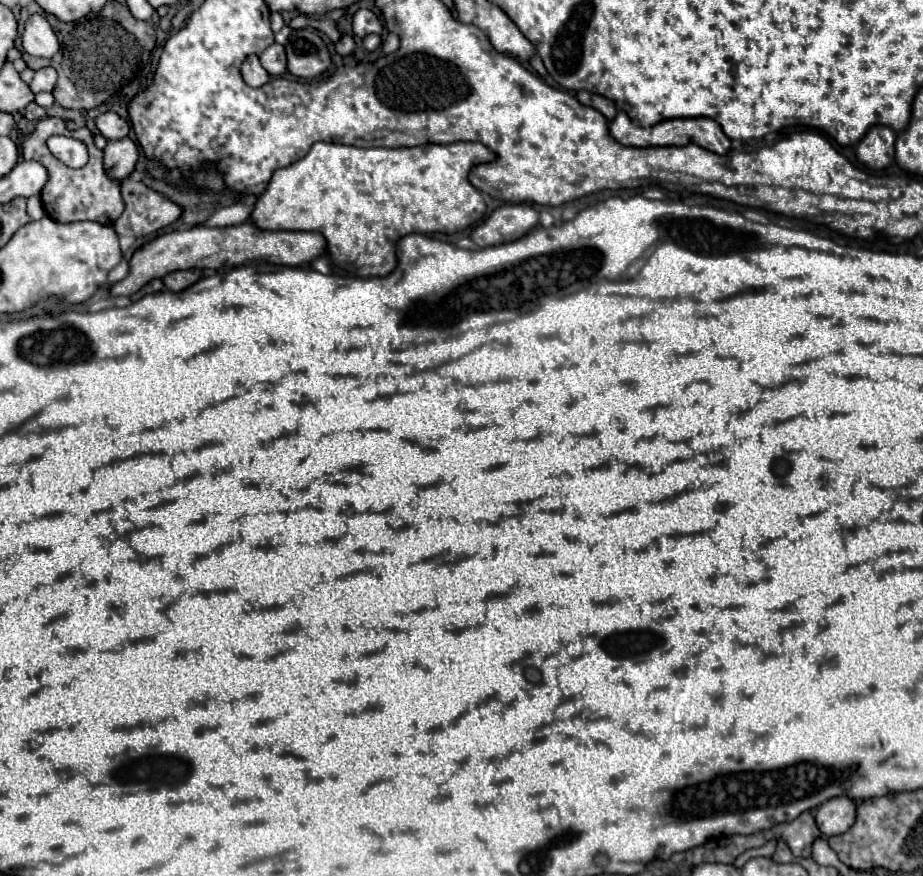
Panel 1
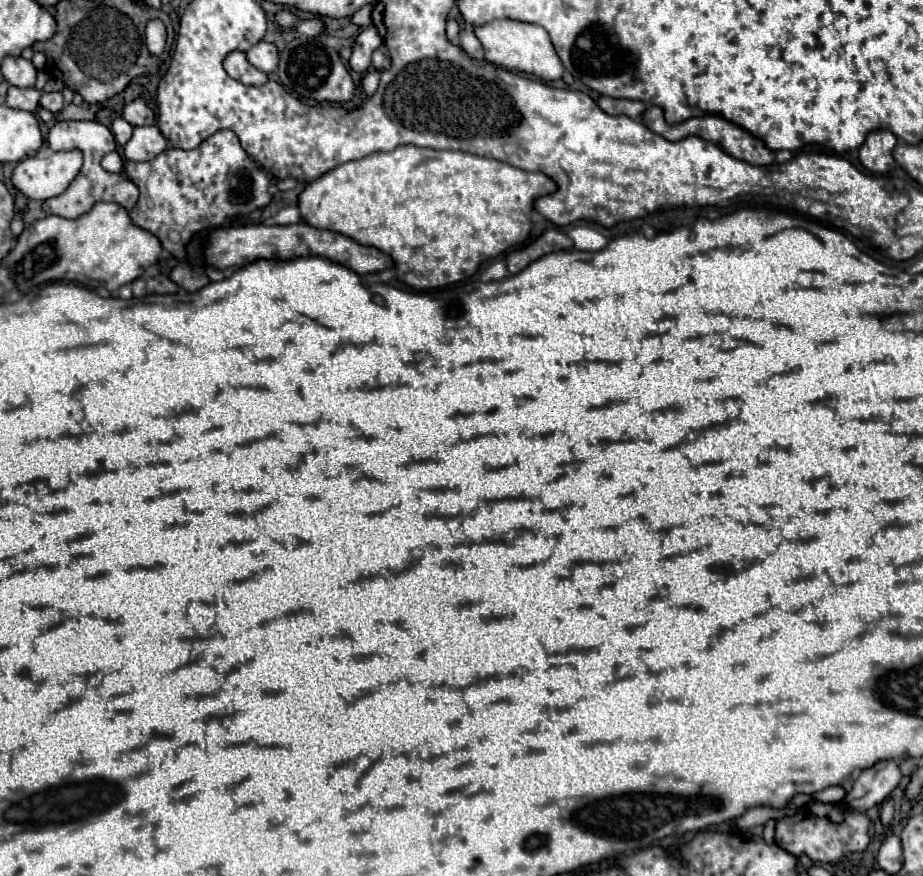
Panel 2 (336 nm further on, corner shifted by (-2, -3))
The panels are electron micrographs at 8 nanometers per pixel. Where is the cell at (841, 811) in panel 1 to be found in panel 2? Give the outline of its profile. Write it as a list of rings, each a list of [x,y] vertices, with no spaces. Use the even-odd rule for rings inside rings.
[[[894,759],[878,761],[874,767],[860,771],[854,787],[848,791],[842,803],[858,811],[864,811],[866,807],[872,809],[874,805],[880,805],[900,785],[900,781],[902,773]]]

